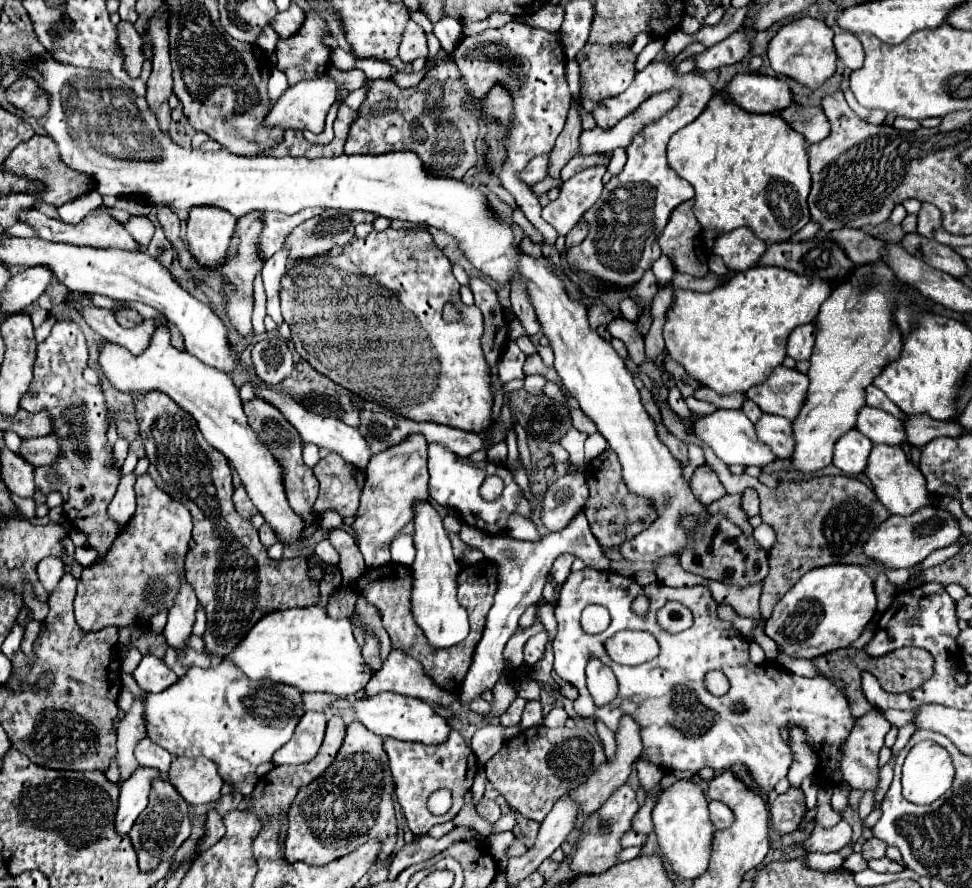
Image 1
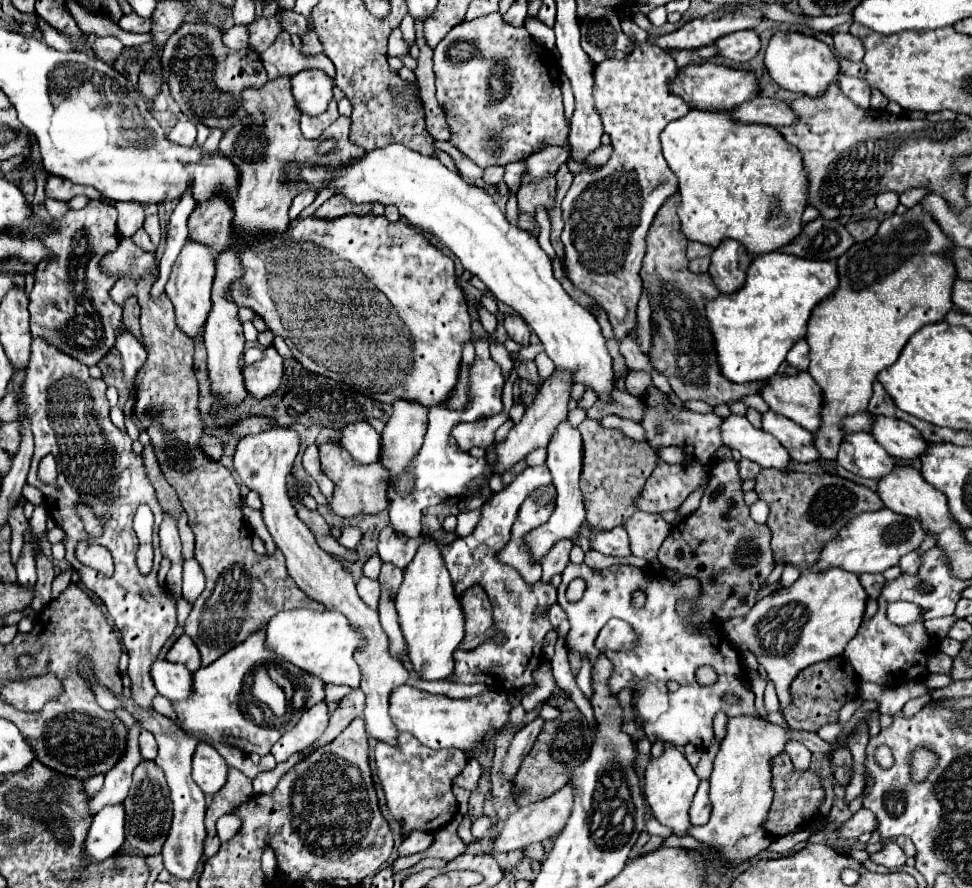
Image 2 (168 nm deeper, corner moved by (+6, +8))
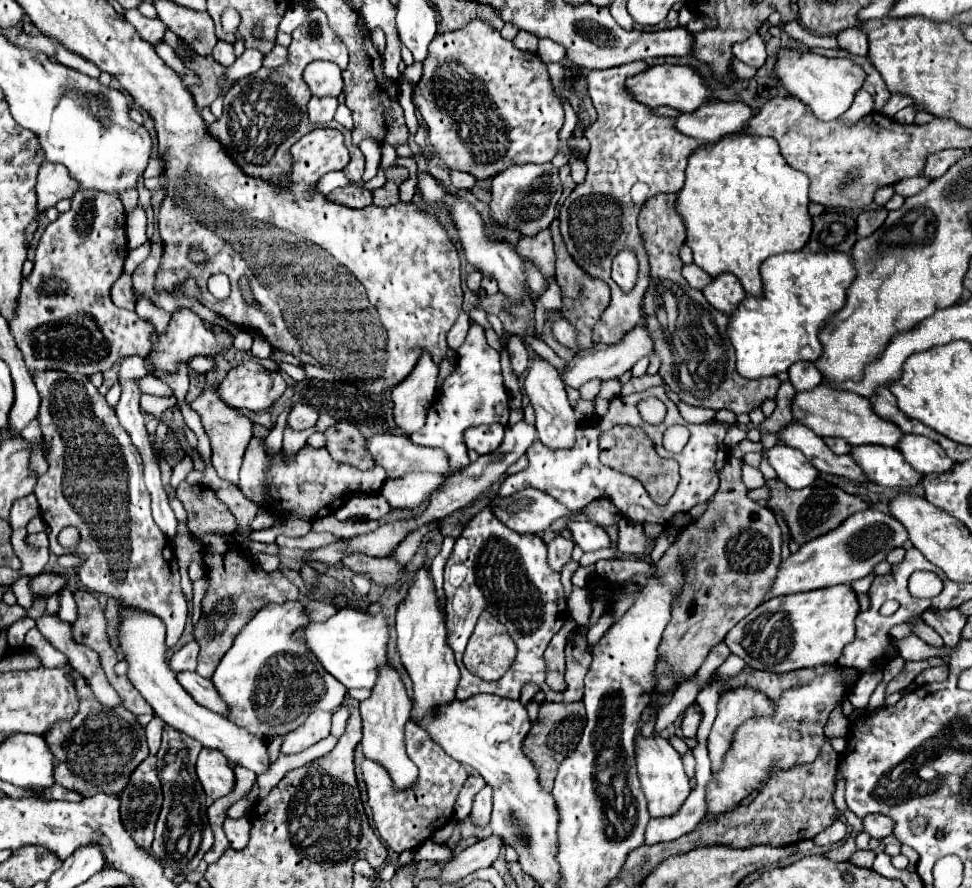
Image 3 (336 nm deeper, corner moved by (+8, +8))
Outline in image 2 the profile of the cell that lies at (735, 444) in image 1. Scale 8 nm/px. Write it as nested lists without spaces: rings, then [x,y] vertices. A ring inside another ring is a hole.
[[[730,414],[720,424],[720,438],[724,446],[740,452],[744,458],[758,462],[762,468],[786,470],[790,456],[782,444],[768,432],[754,428],[746,416]]]

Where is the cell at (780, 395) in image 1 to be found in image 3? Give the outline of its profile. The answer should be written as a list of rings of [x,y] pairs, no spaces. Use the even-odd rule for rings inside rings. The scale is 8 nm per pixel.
[[[822,384],[810,392],[798,394],[792,404],[792,412],[806,412],[806,426],[814,430],[818,436],[838,436],[848,440],[852,446],[862,446],[862,444],[874,444],[874,446],[890,446],[898,448],[904,432],[894,424],[884,418],[880,418],[870,400],[862,400],[862,396],[850,396],[850,392],[826,392]]]

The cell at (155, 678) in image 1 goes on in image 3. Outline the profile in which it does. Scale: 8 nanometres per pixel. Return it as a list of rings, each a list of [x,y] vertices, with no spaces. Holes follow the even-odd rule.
[[[182,672],[178,674],[178,682],[186,688],[186,692],[190,692],[190,696],[194,696],[194,700],[198,704],[202,704],[204,708],[228,716],[228,704],[220,698],[218,690],[214,688],[214,684],[202,676],[198,676],[196,672]]]

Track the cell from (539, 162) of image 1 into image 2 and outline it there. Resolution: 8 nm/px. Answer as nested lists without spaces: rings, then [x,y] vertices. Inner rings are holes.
[[[492,166],[492,168],[486,168],[486,172],[484,172],[482,178],[488,184],[498,184],[502,180],[502,176],[504,176],[504,166]]]

